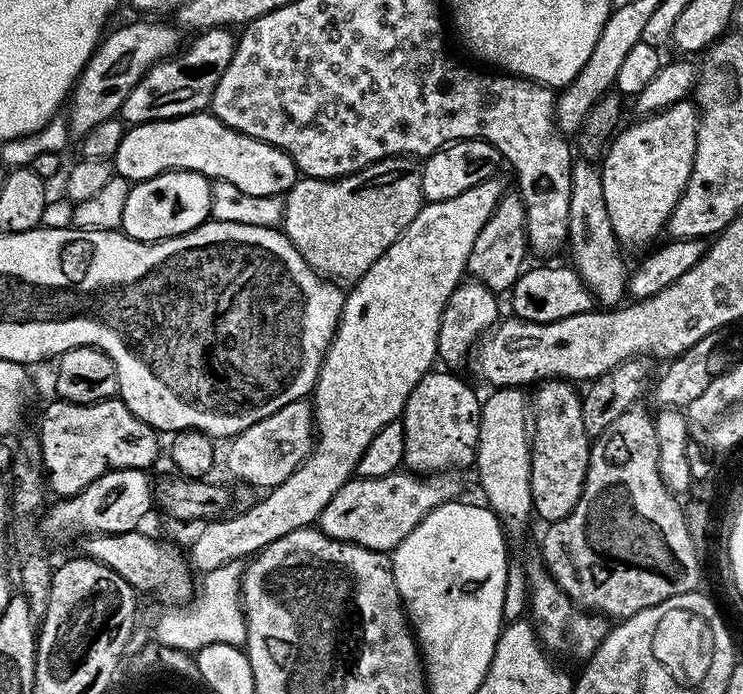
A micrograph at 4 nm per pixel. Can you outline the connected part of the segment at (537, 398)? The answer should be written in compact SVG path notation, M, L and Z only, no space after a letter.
M559 378L542 380L535 385L530 396L530 443L532 457L530 458L530 494L532 495L532 511L544 519L545 525L558 522L574 510L578 498L582 494L582 486L588 469L588 454L590 451L590 437L586 434L586 426L582 426L581 393L575 392L569 381Z

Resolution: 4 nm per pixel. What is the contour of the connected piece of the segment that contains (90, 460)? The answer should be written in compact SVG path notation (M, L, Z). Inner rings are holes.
M53 399L53 404L44 408L44 417L40 420L38 435L40 437L42 454L44 455L44 471L46 484L52 488L60 498L76 496L90 482L94 482L107 472L114 472L118 468L151 469L151 464L160 456L160 440L157 429L146 422L142 422L124 405L123 400L99 400L97 404L71 404L68 400Z

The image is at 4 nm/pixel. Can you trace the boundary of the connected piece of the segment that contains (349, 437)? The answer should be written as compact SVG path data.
M482 178L477 184L471 184L462 194L454 198L446 198L442 202L433 200L424 203L414 214L414 222L402 230L398 239L389 246L362 274L362 278L347 289L344 297L344 308L340 311L340 321L336 323L336 334L330 346L324 351L324 361L316 379L316 387L310 393L312 418L314 421L314 443L308 457L277 488L267 493L265 500L249 506L245 512L237 516L227 515L205 523L204 528L192 540L192 556L190 564L200 574L205 574L223 564L234 564L247 561L261 552L270 542L290 534L294 530L311 528L317 523L326 510L326 502L342 490L346 481L353 479L358 458L362 458L366 446L370 446L370 438L386 422L401 419L406 402L418 386L425 374L433 371L437 363L436 343L438 342L438 326L442 318L442 310L454 294L454 290L465 279L470 250L474 247L474 238L486 226L486 218L494 212L494 206L503 198L506 185L500 180Z

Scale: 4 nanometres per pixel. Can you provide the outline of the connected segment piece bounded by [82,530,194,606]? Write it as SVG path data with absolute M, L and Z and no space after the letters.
M137 530L89 535L82 548L83 555L110 566L110 570L130 582L130 586L135 588L137 593L156 591L165 600L165 605L179 605L181 602L191 601L194 596L194 582L192 586L192 580L188 577L189 561L180 557L178 549L171 548L168 544L159 544L154 537L143 536L142 533L143 531Z

